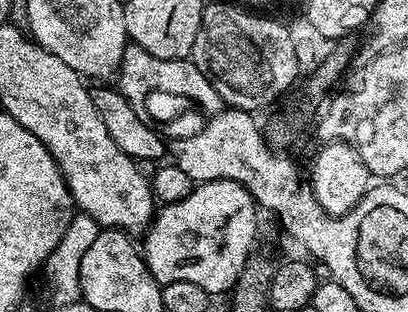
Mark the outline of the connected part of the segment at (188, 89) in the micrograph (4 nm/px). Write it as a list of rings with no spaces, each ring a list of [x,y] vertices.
[[[132,43],[125,46],[121,67],[115,74],[115,85],[127,103],[134,107],[141,107],[147,95],[153,91],[167,91],[168,94],[181,95],[193,101],[194,106],[198,110],[201,108],[205,115],[219,113],[223,108],[215,87],[211,87],[207,75],[195,67],[192,59],[159,59],[159,55],[151,55],[143,51],[143,47]]]

